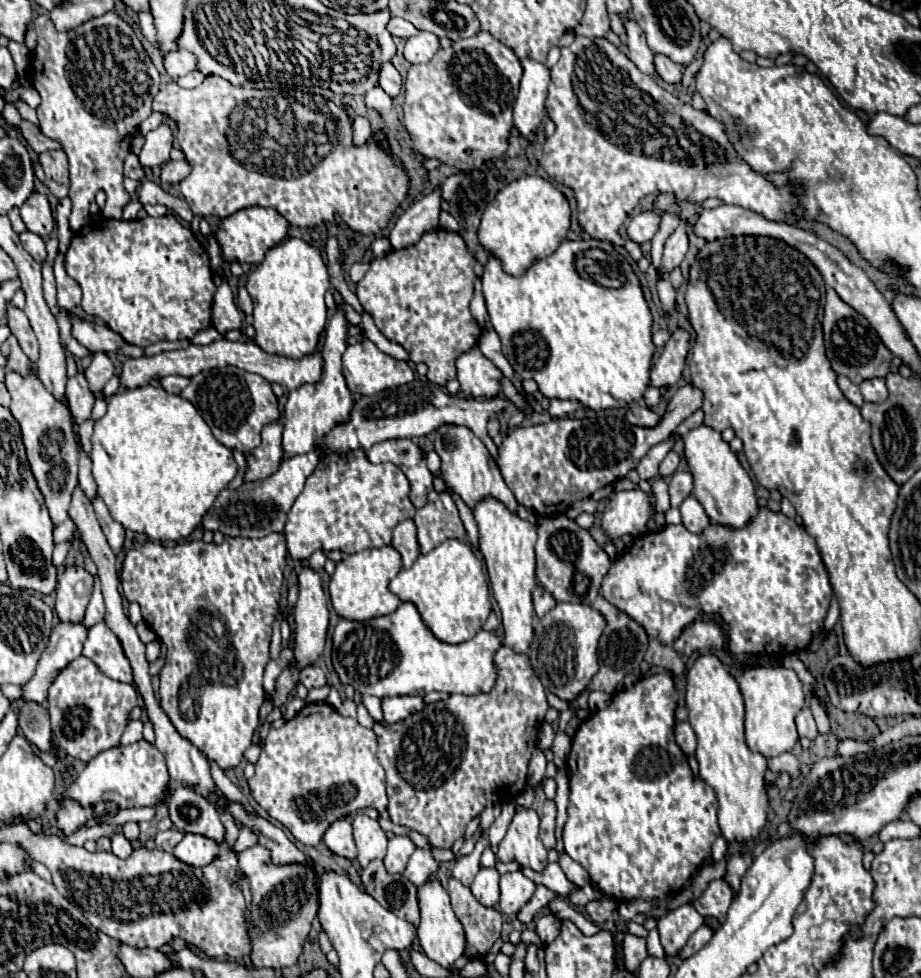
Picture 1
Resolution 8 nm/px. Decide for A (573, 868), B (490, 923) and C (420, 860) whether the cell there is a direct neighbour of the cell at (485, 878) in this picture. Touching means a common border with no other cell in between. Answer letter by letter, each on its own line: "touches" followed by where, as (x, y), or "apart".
A: apart
B: touches (478, 900)
C: apart

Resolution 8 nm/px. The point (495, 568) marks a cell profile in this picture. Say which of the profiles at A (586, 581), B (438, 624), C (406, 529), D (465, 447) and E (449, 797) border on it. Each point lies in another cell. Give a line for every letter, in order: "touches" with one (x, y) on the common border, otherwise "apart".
A: touches (535, 554)
B: touches (489, 590)
C: apart
D: touches (498, 501)
E: touches (514, 650)

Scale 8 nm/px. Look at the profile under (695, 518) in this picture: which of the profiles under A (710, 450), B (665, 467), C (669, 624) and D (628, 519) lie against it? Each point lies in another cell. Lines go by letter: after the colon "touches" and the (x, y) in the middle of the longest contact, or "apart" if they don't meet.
A: touches (702, 507)
B: apart
C: touches (693, 531)
D: apart

